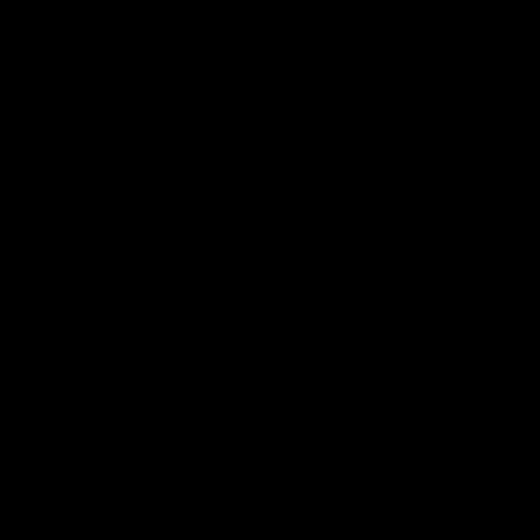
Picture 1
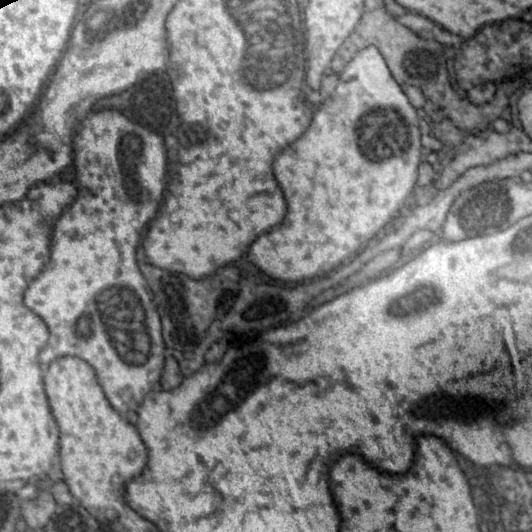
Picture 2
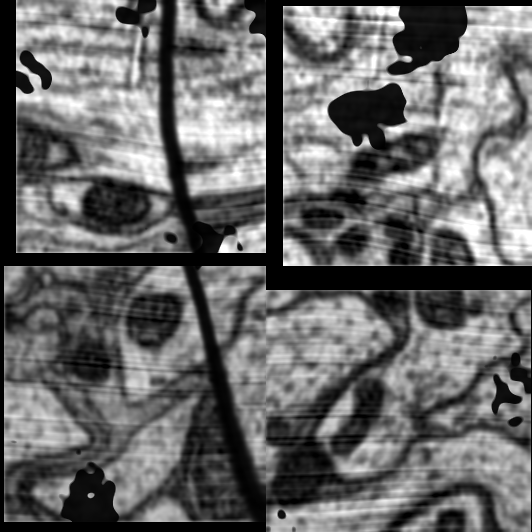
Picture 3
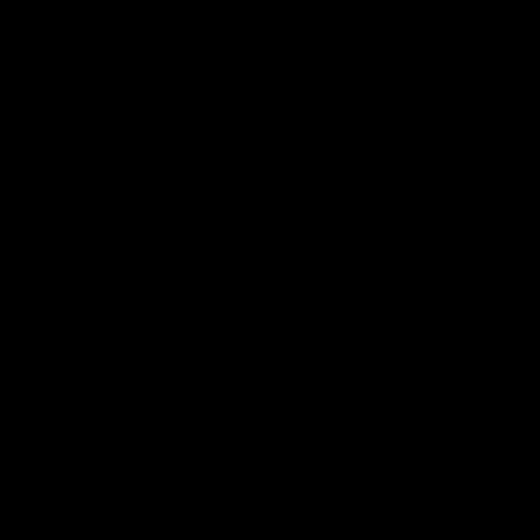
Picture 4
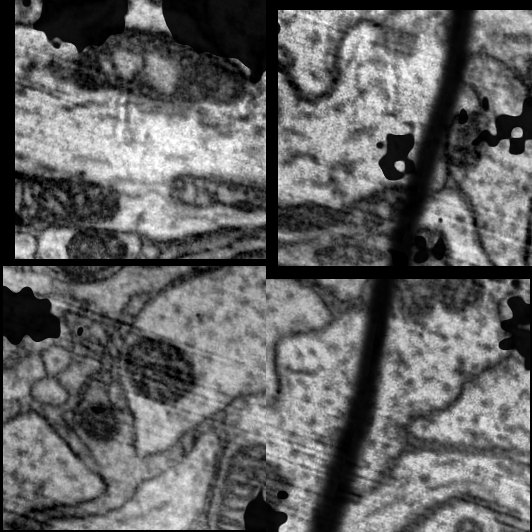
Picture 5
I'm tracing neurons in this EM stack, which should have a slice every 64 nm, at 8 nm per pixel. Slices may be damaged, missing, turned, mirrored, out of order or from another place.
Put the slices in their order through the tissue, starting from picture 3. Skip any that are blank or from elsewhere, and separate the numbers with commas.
3, 2, 5

